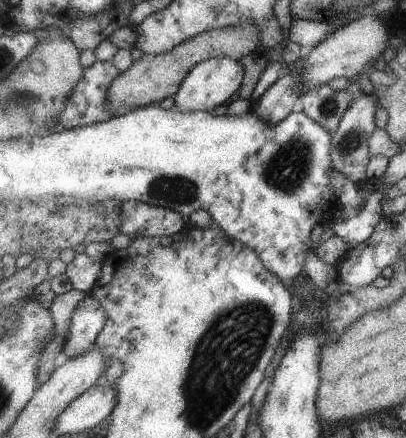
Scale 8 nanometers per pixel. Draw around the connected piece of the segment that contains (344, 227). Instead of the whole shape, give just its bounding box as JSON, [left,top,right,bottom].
[330,188,384,249]

